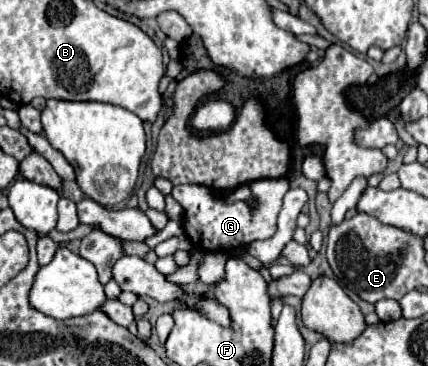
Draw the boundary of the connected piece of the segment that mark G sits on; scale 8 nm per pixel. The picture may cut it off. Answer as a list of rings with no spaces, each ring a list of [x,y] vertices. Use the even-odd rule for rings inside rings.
[[[284,177],[262,179],[250,183],[250,189],[252,195],[258,199],[256,211],[250,211],[250,207],[244,201],[226,203],[224,199],[216,199],[204,185],[176,185],[172,189],[172,197],[184,207],[184,231],[196,249],[232,251],[236,247],[246,247],[252,241],[268,239],[276,233],[276,219],[282,207],[282,197],[290,189],[289,181]]]

